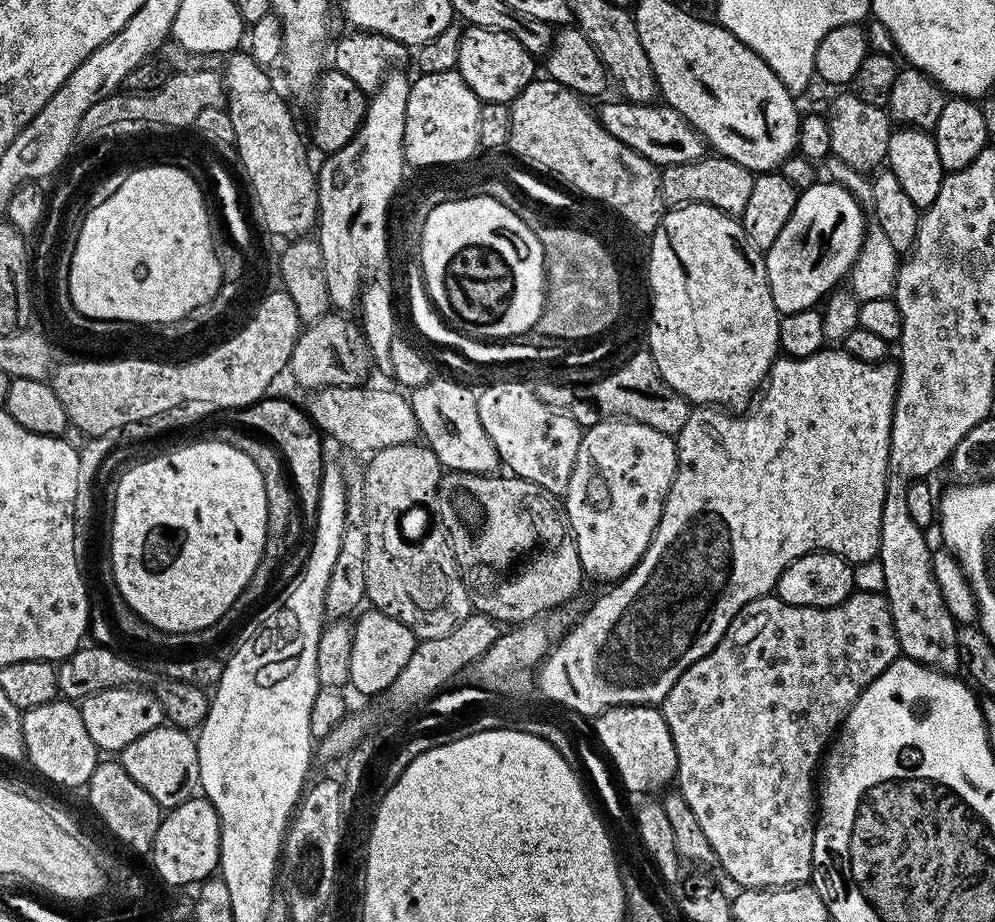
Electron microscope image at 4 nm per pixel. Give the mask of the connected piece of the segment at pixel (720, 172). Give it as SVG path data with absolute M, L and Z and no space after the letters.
M705 154L700 160L689 164L672 164L663 169L660 174L660 193L665 205L679 206L681 204L709 204L730 216L739 217L746 210L746 201L750 199L750 190L754 190L756 176L746 166L738 166L730 158L719 154Z

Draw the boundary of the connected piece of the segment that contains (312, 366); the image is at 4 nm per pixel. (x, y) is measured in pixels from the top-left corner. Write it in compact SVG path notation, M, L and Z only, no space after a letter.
M329 314L311 321L294 342L288 368L304 388L319 390L344 385L363 385L370 369L370 353L364 334L344 314Z

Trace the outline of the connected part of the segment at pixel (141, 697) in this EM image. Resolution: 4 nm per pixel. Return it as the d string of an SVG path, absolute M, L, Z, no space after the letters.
M132 686L109 688L84 698L80 709L83 714L83 722L86 732L97 746L99 751L108 754L119 753L142 734L148 733L154 728L159 728L165 721L164 711L157 697L151 691Z

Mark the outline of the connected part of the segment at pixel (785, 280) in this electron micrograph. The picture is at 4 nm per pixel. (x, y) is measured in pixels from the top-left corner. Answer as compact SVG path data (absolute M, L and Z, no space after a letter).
M831 182L823 183L812 184L805 192L803 189L797 195L794 214L790 214L790 222L786 222L786 226L782 226L782 234L774 238L774 246L766 249L764 265L768 271L770 294L774 298L774 306L782 314L816 308L839 285L836 283L851 273L856 265L856 259L860 257L860 251L864 248L866 212L860 201L842 186Z

